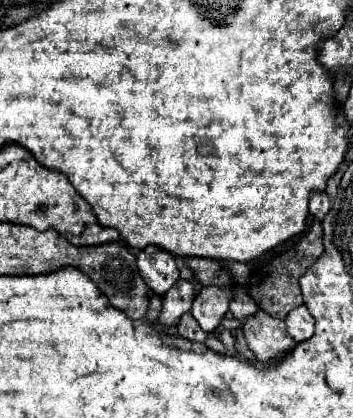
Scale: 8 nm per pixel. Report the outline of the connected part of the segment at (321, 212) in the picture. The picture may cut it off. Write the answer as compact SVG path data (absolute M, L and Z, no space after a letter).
M313 193L311 197L311 217L317 221L323 221L325 215L331 209L331 201L327 197L327 193Z

